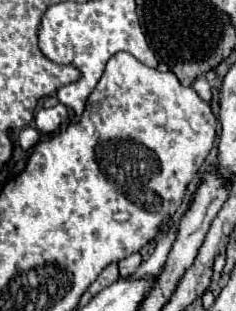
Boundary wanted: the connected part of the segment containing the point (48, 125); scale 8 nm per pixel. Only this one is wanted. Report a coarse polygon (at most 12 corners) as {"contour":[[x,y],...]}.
{"contour":[[64,104],[36,112],[34,122],[40,132],[58,130],[68,118]]}

